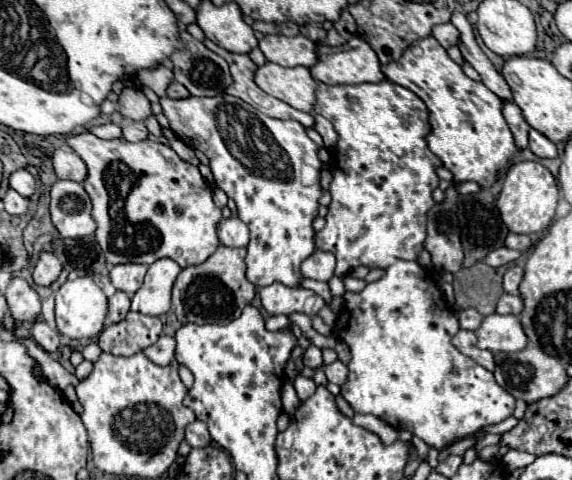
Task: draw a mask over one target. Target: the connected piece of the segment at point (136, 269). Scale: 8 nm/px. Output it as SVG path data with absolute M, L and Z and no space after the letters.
M117 264L111 268L111 282L117 290L135 294L145 278L145 272L147 272L145 264Z

